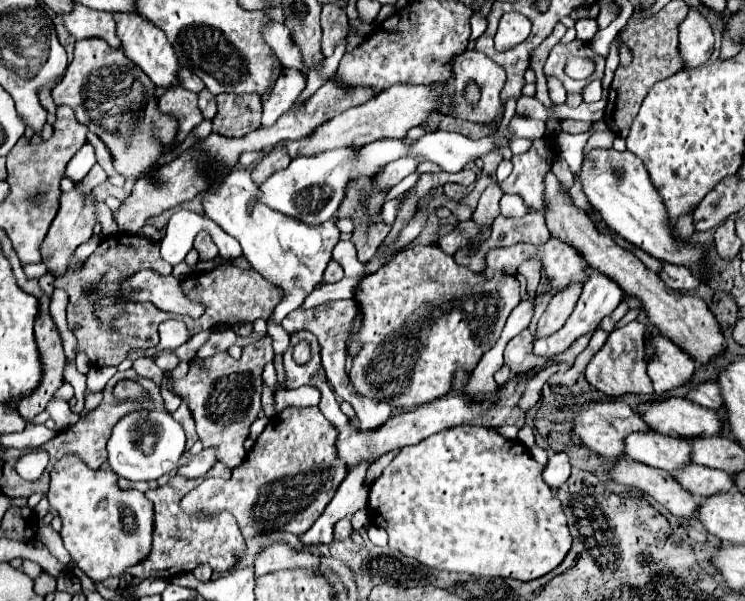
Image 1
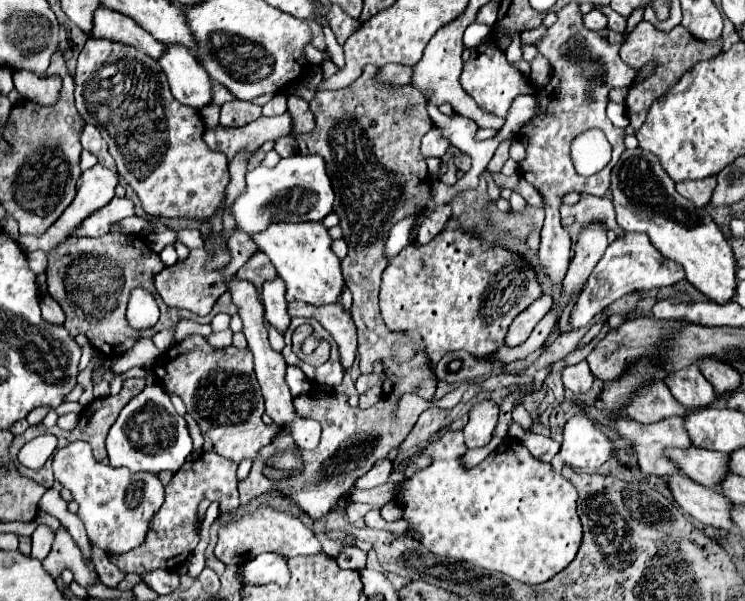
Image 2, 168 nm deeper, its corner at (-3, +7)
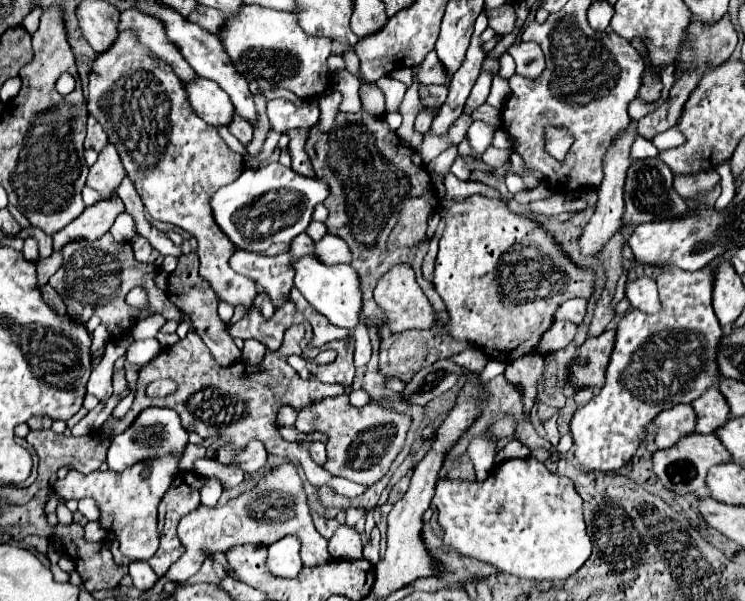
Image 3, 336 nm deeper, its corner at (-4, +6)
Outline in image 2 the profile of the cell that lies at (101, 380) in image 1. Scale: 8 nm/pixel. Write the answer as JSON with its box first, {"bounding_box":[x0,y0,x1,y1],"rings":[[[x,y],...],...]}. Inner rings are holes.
{"bounding_box":[112,338,160,374],"rings":[[[140,338],[132,350],[128,350],[128,352],[124,352],[122,356],[114,358],[114,362],[112,362],[112,372],[120,374],[120,372],[126,372],[126,370],[130,370],[130,368],[134,368],[134,366],[152,364],[152,362],[156,362],[158,356],[160,356],[160,352],[158,352],[158,348],[152,344],[152,340],[150,340],[150,338]]]}

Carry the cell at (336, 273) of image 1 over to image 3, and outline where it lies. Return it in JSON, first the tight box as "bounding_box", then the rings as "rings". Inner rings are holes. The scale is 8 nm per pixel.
{"bounding_box":[353,325,372,368],"rings":[[[358,325],[353,336],[356,340],[353,357],[354,365],[356,368],[366,366],[372,355],[371,340],[366,325]]]}

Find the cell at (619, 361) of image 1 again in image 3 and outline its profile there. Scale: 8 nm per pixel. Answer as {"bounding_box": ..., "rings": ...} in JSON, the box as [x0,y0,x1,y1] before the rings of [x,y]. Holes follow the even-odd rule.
{"bounding_box":[653,405,697,449],"rings":[[[677,405],[673,411],[663,411],[653,425],[657,427],[657,447],[667,449],[677,445],[685,435],[691,435],[695,431],[697,415],[691,405]]]}

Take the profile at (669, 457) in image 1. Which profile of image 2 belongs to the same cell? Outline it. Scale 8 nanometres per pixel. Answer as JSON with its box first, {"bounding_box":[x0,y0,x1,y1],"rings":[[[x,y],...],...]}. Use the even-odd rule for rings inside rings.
{"bounding_box":[664,446,728,486],"rings":[[[690,446],[690,448],[666,448],[664,454],[678,466],[680,472],[690,476],[694,482],[704,486],[718,486],[722,476],[728,472],[726,460],[728,454],[720,454],[714,450]]]}

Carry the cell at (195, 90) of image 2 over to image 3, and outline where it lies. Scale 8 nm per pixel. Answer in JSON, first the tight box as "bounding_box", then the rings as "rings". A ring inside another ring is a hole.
{"bounding_box":[187,77,233,127],"rings":[[[197,77],[187,85],[189,101],[195,113],[213,127],[229,127],[233,121],[233,103],[229,95],[213,81]]]}

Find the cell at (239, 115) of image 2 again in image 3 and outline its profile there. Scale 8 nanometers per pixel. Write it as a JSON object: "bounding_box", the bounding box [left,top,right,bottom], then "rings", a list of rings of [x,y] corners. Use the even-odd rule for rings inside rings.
{"bounding_box":[229,115,253,145],"rings":[[[235,115],[233,123],[229,125],[229,131],[243,143],[243,145],[249,145],[251,139],[253,139],[253,127],[249,123],[245,123],[245,119],[241,119],[239,115]]]}

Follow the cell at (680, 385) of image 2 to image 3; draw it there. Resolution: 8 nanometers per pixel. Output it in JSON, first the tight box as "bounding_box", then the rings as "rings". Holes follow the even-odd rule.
{"bounding_box":[693,387,729,435],"rings":[[[717,387],[693,401],[693,409],[697,411],[697,433],[711,435],[729,421],[729,403]]]}

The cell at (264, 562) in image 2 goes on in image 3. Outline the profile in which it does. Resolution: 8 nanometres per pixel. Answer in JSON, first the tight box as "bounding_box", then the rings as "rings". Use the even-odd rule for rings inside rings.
{"bounding_box":[267,535,303,577],"rings":[[[293,535],[273,543],[269,547],[269,559],[267,559],[269,571],[281,577],[297,577],[303,567],[299,549],[301,549],[301,541]]]}

